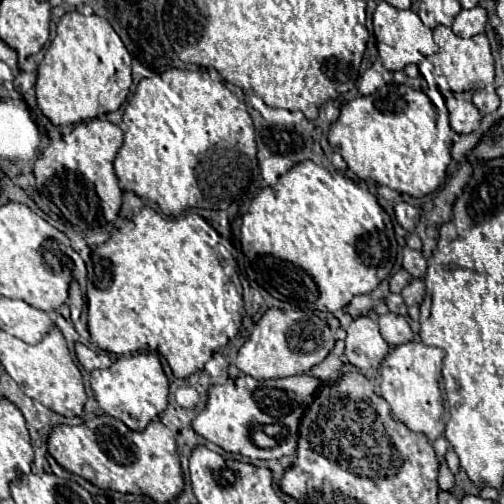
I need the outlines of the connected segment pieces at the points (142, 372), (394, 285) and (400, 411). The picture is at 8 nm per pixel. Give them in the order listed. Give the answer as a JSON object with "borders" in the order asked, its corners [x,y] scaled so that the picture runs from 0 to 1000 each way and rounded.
{"borders":[[[[254,702],[234,710],[218,730],[183,734],[179,766],[198,810],[222,829],[242,833],[258,853],[286,853],[290,841],[333,806],[333,750],[313,702]]],[[[790,536],[778,552],[774,552],[774,579],[782,579],[782,583],[794,583],[798,579],[798,571],[806,567],[806,563],[813,563],[821,552],[806,540],[806,536]]],[[[810,679],[778,690],[754,726],[754,778],[758,790],[774,802],[778,829],[802,837],[817,857],[837,857],[853,877],[881,861],[881,845],[891,831],[873,742],[877,710],[881,694],[873,690],[845,687],[837,679]]]]}

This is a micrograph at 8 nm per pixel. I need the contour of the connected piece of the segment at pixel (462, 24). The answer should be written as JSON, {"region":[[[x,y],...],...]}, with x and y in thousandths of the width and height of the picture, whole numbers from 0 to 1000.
{"region":[[[944,12],[937,20],[917,20],[905,32],[905,40],[897,48],[897,60],[913,75],[937,75],[937,71],[960,63],[960,52],[964,52],[964,20]]]}

